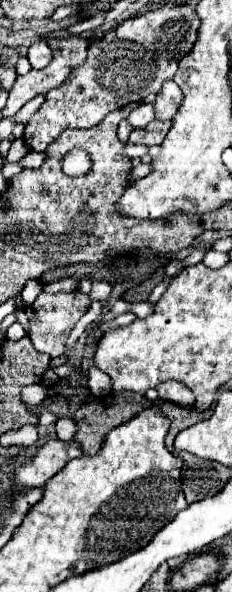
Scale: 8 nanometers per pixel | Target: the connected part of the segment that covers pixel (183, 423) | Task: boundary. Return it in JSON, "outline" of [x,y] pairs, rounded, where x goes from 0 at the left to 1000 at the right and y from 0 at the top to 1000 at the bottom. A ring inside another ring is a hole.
{"outline":[[[677,677],[668,684],[694,688],[694,694],[737,709],[733,725],[711,740],[720,758],[746,765],[754,760],[746,750],[759,735],[853,711],[897,708],[918,696],[927,682],[931,679],[922,679],[901,691],[866,698],[836,691],[836,688],[754,688],[754,684],[737,684],[737,681],[685,681],[685,677]]]}

